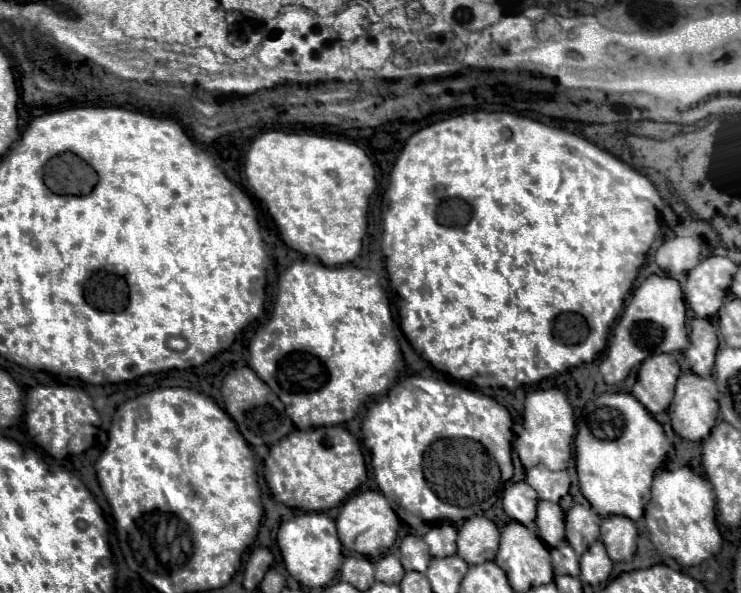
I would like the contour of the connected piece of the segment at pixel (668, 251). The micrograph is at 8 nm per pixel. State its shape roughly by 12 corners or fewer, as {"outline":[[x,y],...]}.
{"outline":[[672,238],[656,250],[656,264],[670,276],[700,262],[694,238]]}

